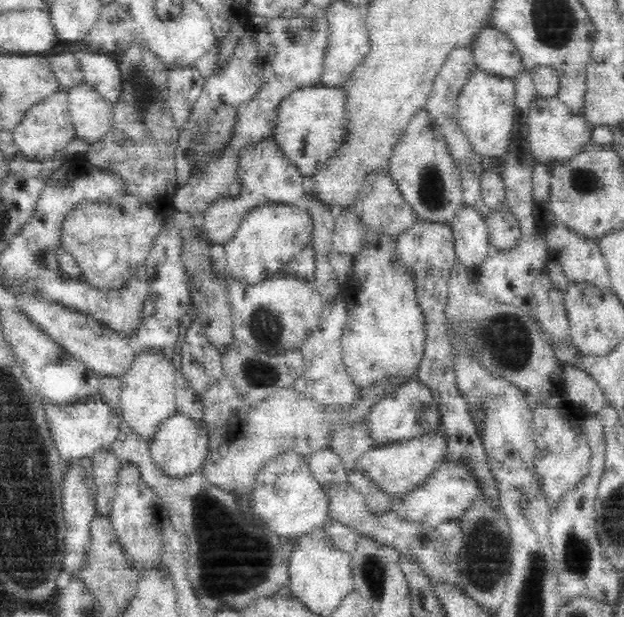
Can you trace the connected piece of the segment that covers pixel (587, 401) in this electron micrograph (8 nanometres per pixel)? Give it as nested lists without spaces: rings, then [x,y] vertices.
[[[563,366],[563,393],[579,408],[587,412],[597,412],[605,406],[601,389],[597,383],[578,367]]]

